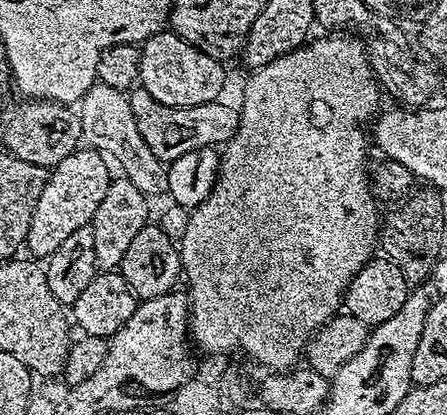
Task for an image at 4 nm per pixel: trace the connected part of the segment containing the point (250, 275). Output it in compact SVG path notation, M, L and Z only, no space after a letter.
M323 34L320 40L312 39L289 54L273 58L265 66L250 73L243 88L243 104L238 105L240 125L230 141L222 145L219 157L219 177L205 202L190 209L187 225L183 228L183 244L178 245L181 272L191 279L189 291L189 326L192 339L207 354L231 354L238 350L244 357L251 357L267 370L290 370L300 363L311 337L319 327L340 311L352 278L373 259L377 241L381 236L381 212L375 209L373 180L367 176L367 144L369 125L380 111L381 87L370 68L367 44L355 34Z

